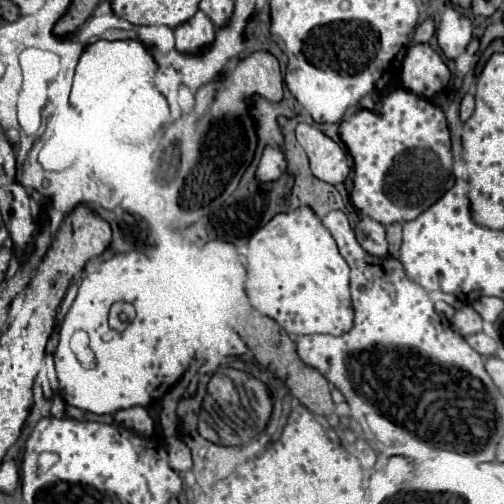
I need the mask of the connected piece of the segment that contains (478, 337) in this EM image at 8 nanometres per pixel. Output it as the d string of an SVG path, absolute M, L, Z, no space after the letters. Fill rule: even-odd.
M484 332L466 336L466 342L482 356L494 356L494 352L496 352L496 342L490 336L486 336Z

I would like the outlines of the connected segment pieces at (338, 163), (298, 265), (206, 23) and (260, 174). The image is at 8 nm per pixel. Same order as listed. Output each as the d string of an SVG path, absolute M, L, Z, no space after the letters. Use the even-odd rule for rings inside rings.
M298 124L296 138L310 158L310 168L316 178L328 184L340 184L350 172L344 150L316 126Z
M298 208L286 214L276 214L248 242L246 254L246 294L250 304L264 316L276 320L296 342L300 334L346 334L354 326L354 310L350 300L350 268L338 252L336 240L324 228L322 220L310 208Z
M198 10L190 20L174 28L176 50L182 54L200 54L204 48L212 46L216 38L216 26L208 20L208 16Z
M266 146L254 176L262 184L264 182L274 182L274 180L278 180L286 172L286 166L288 166L288 162L286 162L284 150L274 148L274 146Z

